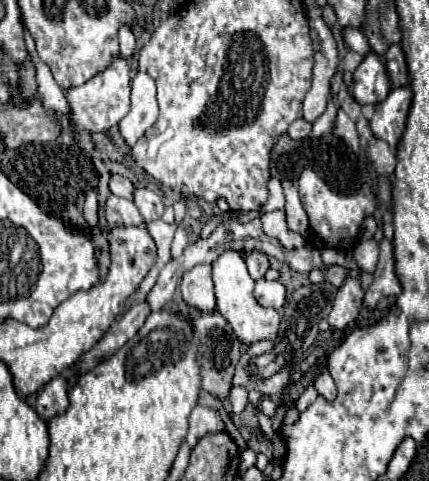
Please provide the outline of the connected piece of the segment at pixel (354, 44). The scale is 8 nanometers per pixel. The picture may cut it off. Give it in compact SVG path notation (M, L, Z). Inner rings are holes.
M345 26L345 28L343 28L343 40L345 40L345 44L347 44L351 50L355 50L355 52L359 52L359 54L371 52L371 48L369 48L369 44L367 44L367 40L365 40L365 36L363 36L363 32L361 32L359 28Z

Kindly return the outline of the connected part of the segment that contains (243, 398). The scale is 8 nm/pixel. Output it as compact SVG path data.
M232 387L227 398L222 400L223 407L230 414L239 414L245 410L248 403L248 394L244 388Z

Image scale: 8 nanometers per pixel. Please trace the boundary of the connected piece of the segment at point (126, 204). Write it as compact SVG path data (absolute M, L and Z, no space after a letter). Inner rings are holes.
M109 196L105 204L105 216L111 226L125 224L125 226L143 226L143 216L133 204L133 200L119 198L119 196Z

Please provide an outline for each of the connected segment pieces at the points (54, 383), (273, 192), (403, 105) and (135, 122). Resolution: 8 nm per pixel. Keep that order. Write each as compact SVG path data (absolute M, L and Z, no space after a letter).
M57 376L43 386L37 394L37 412L41 418L49 420L55 414L61 414L69 406L69 380L65 376Z
M271 178L267 188L269 188L269 200L265 204L261 204L259 214L263 214L267 208L285 208L285 196L283 196L281 182L277 178Z
M399 86L391 88L389 96L381 104L375 104L375 114L371 118L371 130L375 138L385 140L389 146L395 146L399 142L405 130L411 98L413 98L411 88Z
M137 72L131 80L131 110L119 122L121 136L129 146L133 146L147 128L155 124L159 116L157 90L153 78L147 72Z

